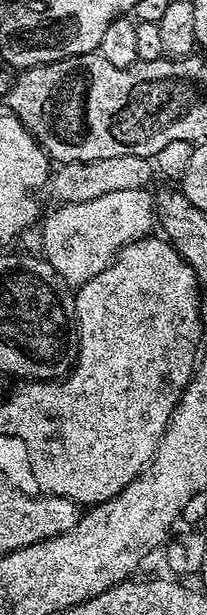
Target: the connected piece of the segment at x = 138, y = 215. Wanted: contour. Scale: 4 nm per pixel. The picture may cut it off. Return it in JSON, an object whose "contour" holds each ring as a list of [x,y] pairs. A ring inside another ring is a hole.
{"contour":[[[148,189],[128,190],[127,192],[107,192],[107,196],[95,196],[95,200],[86,202],[67,202],[58,205],[54,214],[49,214],[40,223],[41,246],[45,261],[50,262],[56,270],[65,276],[70,287],[80,288],[91,280],[91,276],[99,276],[103,268],[110,266],[118,252],[136,238],[146,237],[155,226],[154,195]]]}

